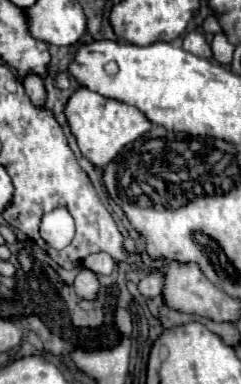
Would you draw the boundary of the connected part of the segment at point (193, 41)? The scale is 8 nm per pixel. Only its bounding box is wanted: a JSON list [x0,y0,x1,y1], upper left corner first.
[183,30,213,58]

